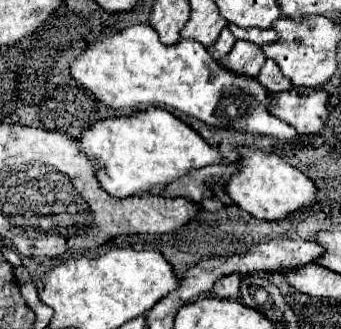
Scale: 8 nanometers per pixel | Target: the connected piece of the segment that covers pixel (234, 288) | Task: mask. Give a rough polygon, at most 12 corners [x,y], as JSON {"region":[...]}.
{"region":[[232,273],[216,283],[214,295],[238,299],[240,275]]}

